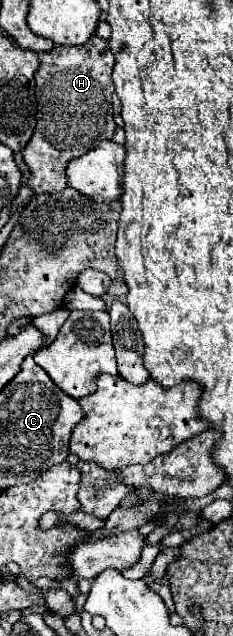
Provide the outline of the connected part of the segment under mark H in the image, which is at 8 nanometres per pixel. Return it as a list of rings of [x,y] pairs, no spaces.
[[[92,35],[86,45],[82,47],[64,47],[64,45],[54,45],[50,53],[40,53],[40,67],[36,71],[36,101],[38,101],[38,123],[34,129],[34,137],[30,143],[24,147],[22,155],[26,165],[32,171],[32,177],[26,181],[28,187],[34,189],[34,193],[56,193],[62,191],[68,185],[66,177],[66,165],[68,161],[88,153],[94,149],[100,141],[112,139],[116,123],[114,123],[114,109],[112,109],[112,93],[114,93],[114,83],[112,83],[112,65],[114,65],[114,55],[108,47],[108,41]]]

